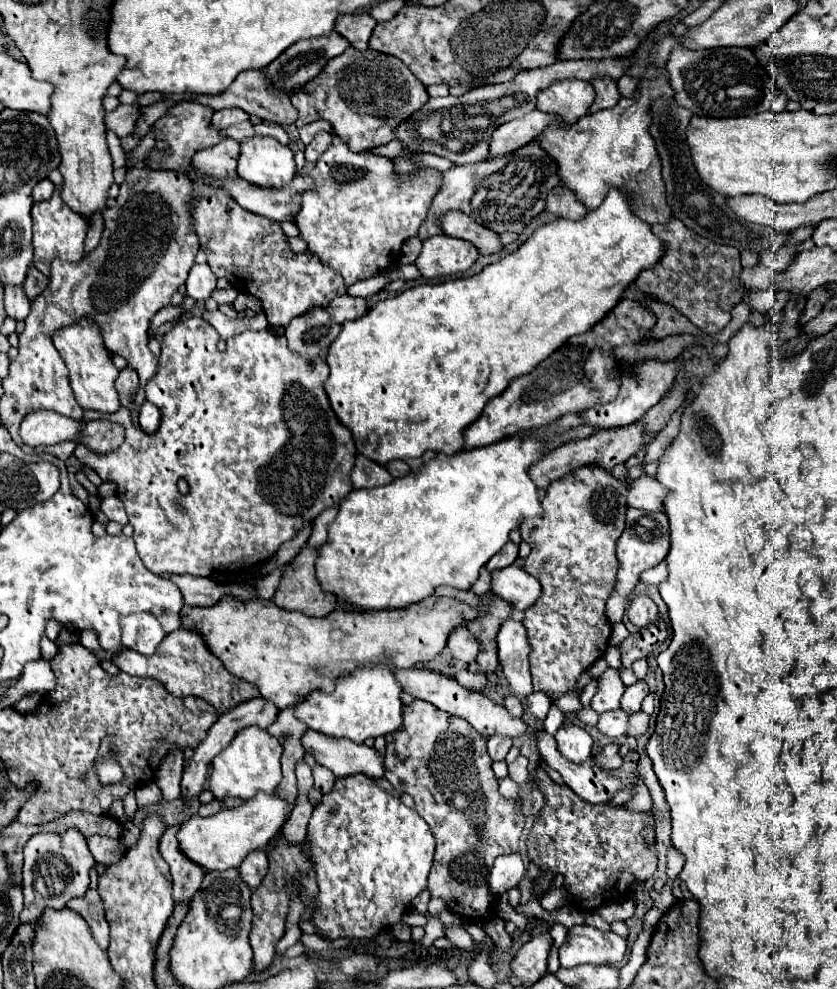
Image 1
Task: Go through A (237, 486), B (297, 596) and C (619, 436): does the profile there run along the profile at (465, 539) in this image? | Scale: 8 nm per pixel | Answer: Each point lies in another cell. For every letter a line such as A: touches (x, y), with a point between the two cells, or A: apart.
A: touches (345, 496)
B: touches (319, 582)
C: touches (529, 468)

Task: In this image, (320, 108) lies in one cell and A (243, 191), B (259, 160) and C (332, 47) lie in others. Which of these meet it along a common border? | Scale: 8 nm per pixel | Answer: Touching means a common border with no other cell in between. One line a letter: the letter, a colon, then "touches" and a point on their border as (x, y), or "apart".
A: apart
B: apart
C: touches (320, 71)

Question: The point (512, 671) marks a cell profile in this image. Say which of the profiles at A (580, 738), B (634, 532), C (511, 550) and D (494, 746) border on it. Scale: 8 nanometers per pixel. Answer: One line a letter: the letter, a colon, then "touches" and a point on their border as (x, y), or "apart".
A: apart
B: apart
C: apart
D: apart

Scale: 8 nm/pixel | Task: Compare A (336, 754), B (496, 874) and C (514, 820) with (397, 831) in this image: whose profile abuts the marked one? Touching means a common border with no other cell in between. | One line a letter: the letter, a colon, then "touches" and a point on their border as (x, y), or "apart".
A: touches (357, 773)
B: apart
C: touches (434, 843)

